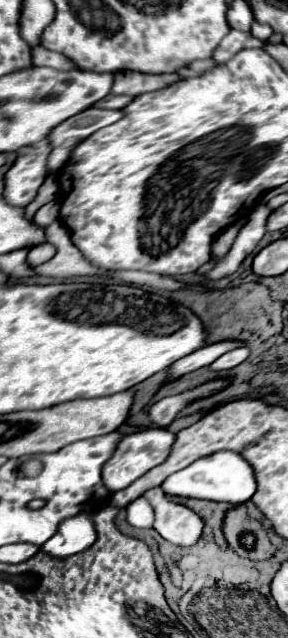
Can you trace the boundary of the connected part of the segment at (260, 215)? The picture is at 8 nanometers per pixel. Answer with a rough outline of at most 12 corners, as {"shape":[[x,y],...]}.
{"shape":[[265,204],[249,214],[229,252],[207,278],[233,274],[265,234]]}

